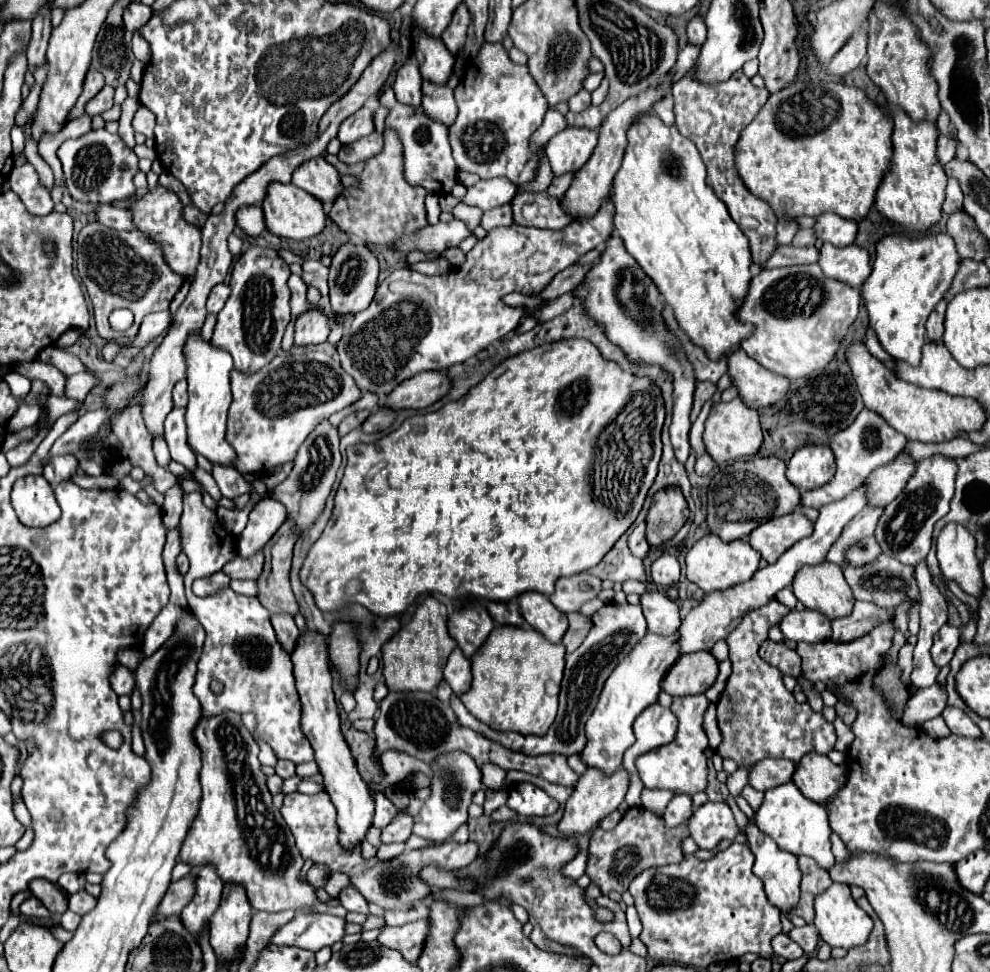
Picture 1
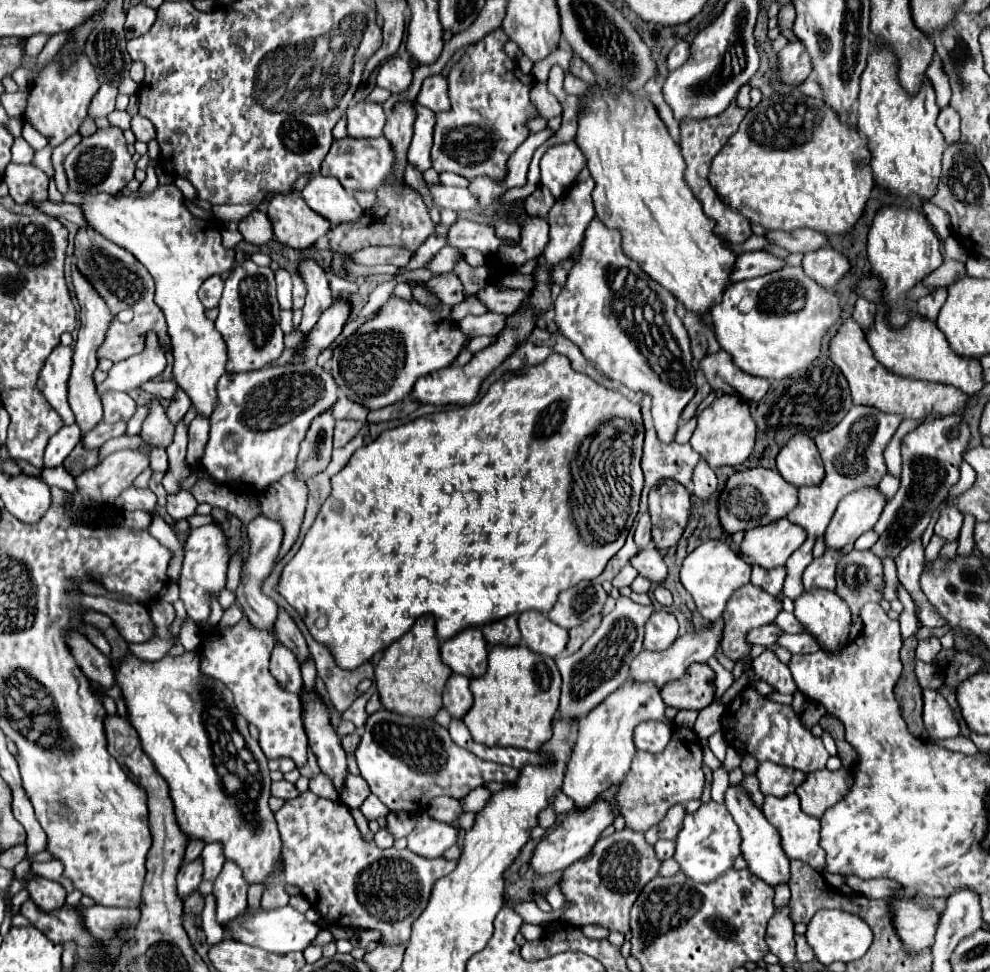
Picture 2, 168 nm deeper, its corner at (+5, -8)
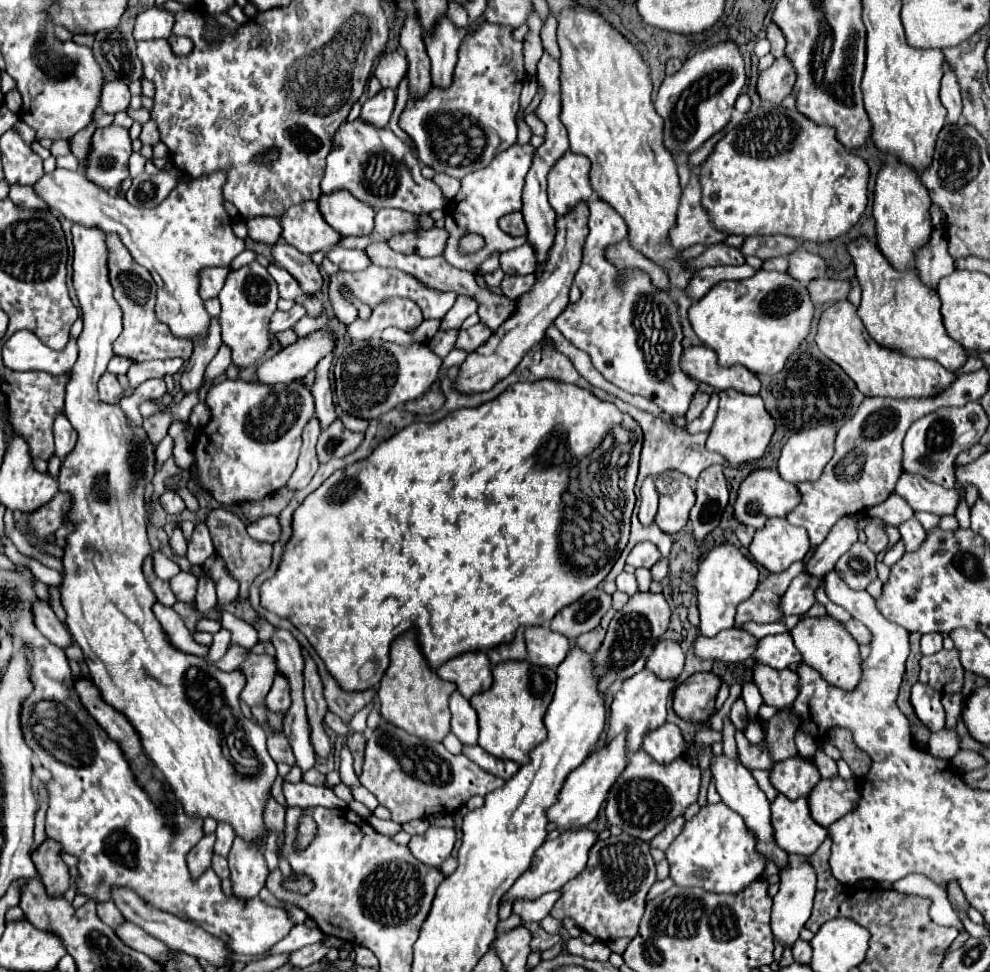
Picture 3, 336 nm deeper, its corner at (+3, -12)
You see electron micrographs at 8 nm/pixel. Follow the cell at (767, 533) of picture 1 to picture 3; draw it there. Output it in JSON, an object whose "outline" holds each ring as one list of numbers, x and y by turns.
{"outline":[[772,517,762,529,756,531,748,551,756,563,764,565,770,573,786,571,794,561,804,559,810,549,806,529,790,525,782,517]]}

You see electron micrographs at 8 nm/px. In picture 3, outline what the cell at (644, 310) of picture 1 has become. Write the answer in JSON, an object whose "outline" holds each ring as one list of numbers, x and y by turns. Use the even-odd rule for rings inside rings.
{"outline":[[598,197,588,201,588,209,590,233,584,243,582,265,574,277,582,297,578,303,568,303,554,325,570,343,590,355,592,365,610,383,628,393,654,401,670,417,684,415,692,395,698,389,698,383,680,369,682,327,678,321,678,307,664,291,658,291,650,283,650,277,644,271,618,271,606,261,604,249,614,241,622,241,628,227,624,219],[622,273,626,275,626,287,618,291,618,287,614,287,614,279,618,279]]}

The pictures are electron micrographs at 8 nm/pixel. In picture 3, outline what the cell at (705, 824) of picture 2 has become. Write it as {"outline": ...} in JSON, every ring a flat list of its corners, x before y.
{"outline":[[724,803,716,805,704,805,698,815,694,815,690,821,686,821,682,833,672,841,672,845,666,849,666,859,670,863,670,879,678,887,700,887,712,893,740,893,750,883,758,881,764,873,766,859,756,849,756,835,746,827,744,819,734,813]]}

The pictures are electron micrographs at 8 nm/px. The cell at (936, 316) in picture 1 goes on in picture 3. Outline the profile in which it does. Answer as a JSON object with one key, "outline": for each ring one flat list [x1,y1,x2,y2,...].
{"outline":[[934,227,926,247,920,247,916,251,916,269,918,269,920,279,932,289,936,289,936,285,942,277,946,277,954,271,954,259,950,257,950,253,946,249,944,229]]}

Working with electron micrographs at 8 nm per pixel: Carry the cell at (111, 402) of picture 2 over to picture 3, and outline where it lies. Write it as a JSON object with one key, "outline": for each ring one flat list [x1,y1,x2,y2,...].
{"outline":[[106,371,100,381,98,381,98,393,100,393,100,399,104,403,118,403,118,397,122,393,122,385,118,383,118,377,110,371]]}

